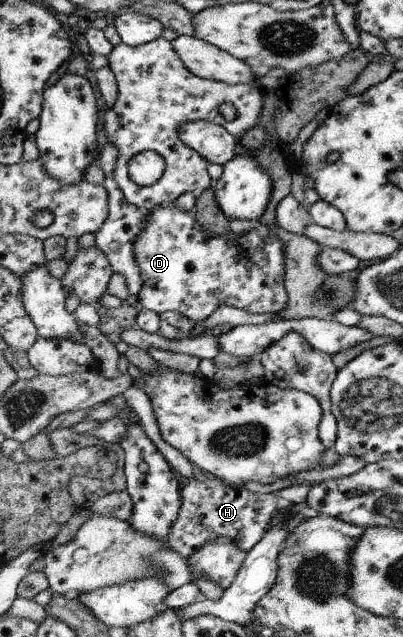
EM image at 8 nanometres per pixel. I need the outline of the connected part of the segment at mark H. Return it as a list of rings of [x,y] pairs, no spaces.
[[[215,476],[207,477],[207,482],[192,477],[179,491],[179,512],[167,532],[166,541],[181,558],[187,558],[193,550],[201,548],[205,540],[209,542],[219,536],[231,538],[239,550],[247,552],[262,537],[272,514],[283,503],[274,492],[255,494],[243,487],[225,486]]]

